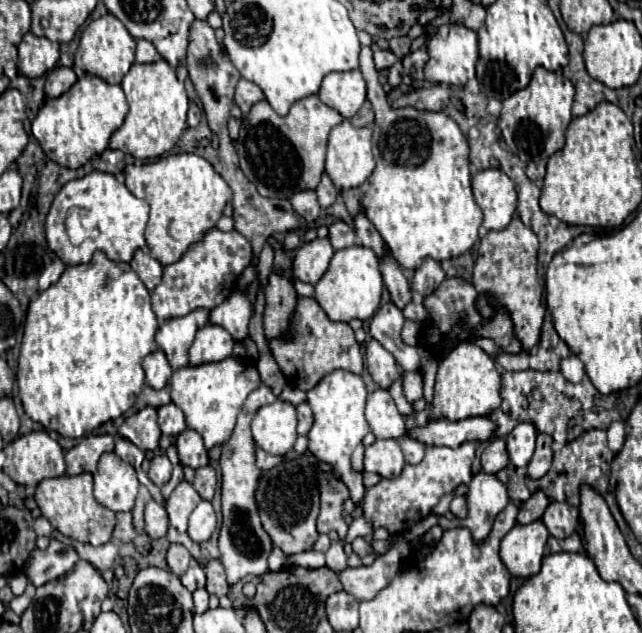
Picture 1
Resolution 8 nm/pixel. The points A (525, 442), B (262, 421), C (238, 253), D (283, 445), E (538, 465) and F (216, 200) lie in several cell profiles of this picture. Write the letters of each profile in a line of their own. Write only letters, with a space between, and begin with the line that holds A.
A
B D
C
E
F

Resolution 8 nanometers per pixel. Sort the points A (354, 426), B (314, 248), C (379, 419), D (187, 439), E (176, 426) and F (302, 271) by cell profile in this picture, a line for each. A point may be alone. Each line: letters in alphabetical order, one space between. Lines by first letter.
A
B F
C
D
E

